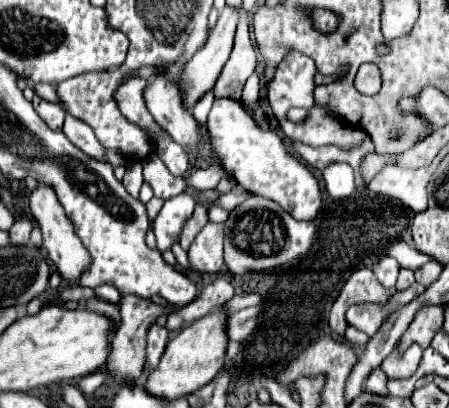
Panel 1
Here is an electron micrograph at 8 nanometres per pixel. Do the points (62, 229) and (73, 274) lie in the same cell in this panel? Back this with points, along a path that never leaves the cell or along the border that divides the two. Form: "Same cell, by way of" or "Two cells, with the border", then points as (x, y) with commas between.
Same cell, by way of (69, 252)

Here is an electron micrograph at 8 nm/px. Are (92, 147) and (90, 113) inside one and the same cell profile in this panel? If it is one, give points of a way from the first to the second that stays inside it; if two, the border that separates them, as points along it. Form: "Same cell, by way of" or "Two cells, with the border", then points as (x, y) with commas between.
Two cells, with the border (66, 114), (88, 124), (94, 131), (97, 139), (107, 150)

